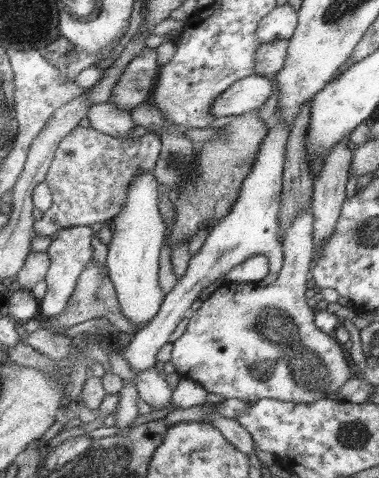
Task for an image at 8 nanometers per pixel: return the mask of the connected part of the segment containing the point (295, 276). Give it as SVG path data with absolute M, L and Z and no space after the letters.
M310 207L297 215L281 243L284 261L276 281L272 284L254 282L248 285L227 282L218 286L206 301L202 301L196 315L190 317L184 335L171 346L171 363L181 378L196 381L208 393L220 394L224 400L253 402L274 399L294 403L324 400L328 394L337 394L348 380L354 378L342 347L338 349L339 342L316 325L314 311L306 305L306 281L310 277L312 253L316 253Z

